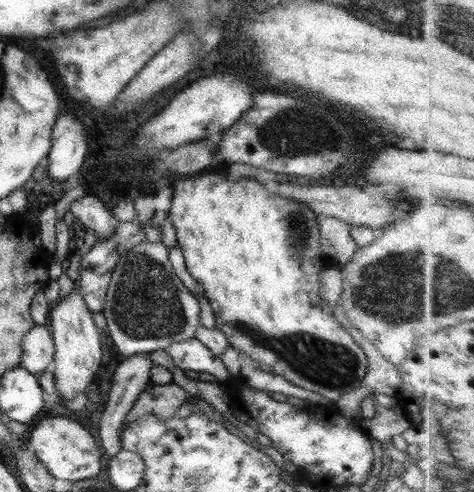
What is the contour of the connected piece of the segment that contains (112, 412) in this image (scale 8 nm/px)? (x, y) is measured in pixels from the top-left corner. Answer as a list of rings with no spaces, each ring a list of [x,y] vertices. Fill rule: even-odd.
[[[133,355],[132,357],[126,357],[122,362],[116,367],[112,379],[112,386],[109,390],[109,398],[107,402],[104,403],[104,410],[100,414],[100,418],[96,418],[97,425],[99,426],[98,443],[102,450],[108,454],[108,456],[116,456],[123,448],[120,442],[120,432],[122,432],[122,426],[125,424],[126,418],[130,410],[134,407],[136,400],[138,400],[139,394],[147,389],[150,369],[154,367],[153,362],[146,355]]]

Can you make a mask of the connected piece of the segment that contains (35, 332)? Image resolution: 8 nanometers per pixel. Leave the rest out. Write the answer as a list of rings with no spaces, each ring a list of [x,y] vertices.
[[[33,325],[22,339],[22,364],[28,372],[41,375],[54,363],[55,344],[48,326]]]

